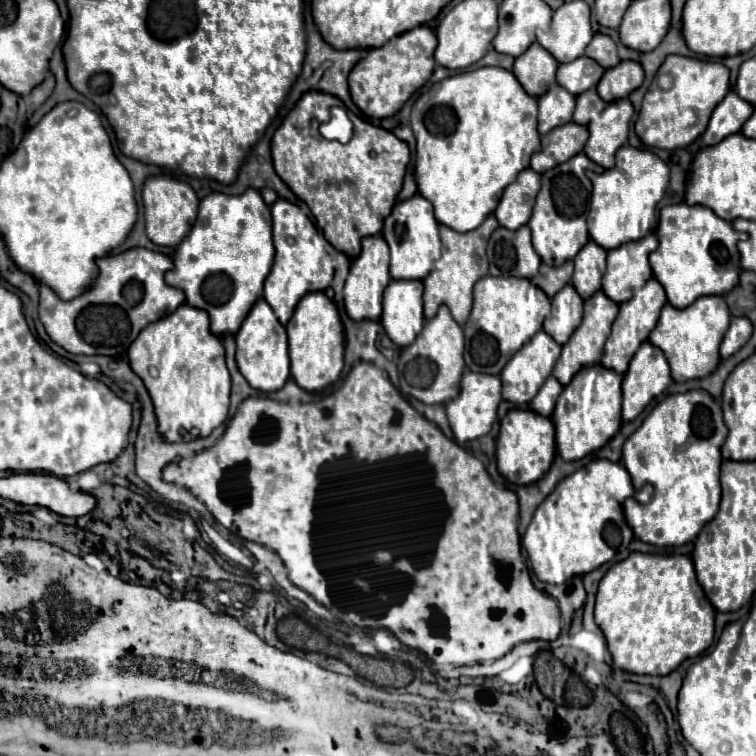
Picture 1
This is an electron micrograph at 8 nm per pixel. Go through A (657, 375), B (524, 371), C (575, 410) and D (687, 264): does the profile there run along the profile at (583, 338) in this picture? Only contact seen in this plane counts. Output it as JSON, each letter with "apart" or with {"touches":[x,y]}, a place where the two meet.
{"A":"apart","B":{"touches":[556,360]},"C":{"touches":[578,370]},"D":"apart"}

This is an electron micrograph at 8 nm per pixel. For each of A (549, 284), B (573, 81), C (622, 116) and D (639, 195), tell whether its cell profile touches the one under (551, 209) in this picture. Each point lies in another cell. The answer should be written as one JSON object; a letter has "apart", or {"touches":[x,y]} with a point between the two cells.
{"A":{"touches":[556,265]},"B":"apart","C":{"touches":[593,160]},"D":{"touches":[589,201]}}

